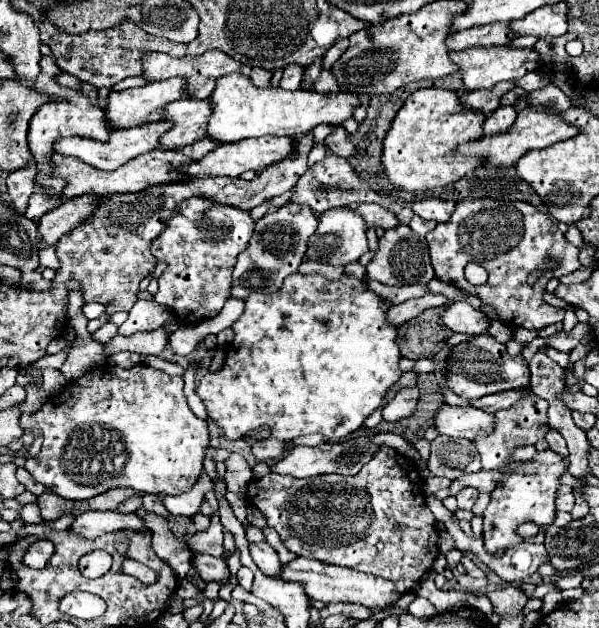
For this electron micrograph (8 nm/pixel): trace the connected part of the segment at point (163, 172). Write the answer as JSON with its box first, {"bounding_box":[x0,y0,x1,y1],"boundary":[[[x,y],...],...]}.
{"bounding_box":[50,149,192,197],"boundary":[[[154,149],[154,151],[148,151],[144,155],[138,155],[114,171],[102,171],[102,169],[96,169],[92,165],[80,163],[78,159],[68,159],[64,155],[54,155],[54,153],[50,155],[50,159],[52,159],[52,177],[60,177],[66,181],[66,187],[60,193],[64,197],[112,195],[112,193],[142,191],[144,187],[148,187],[152,183],[168,183],[172,179],[184,179],[186,175],[178,173],[176,167],[184,165],[184,163],[192,163],[190,157],[176,153],[176,151],[168,151],[168,149]]]}

